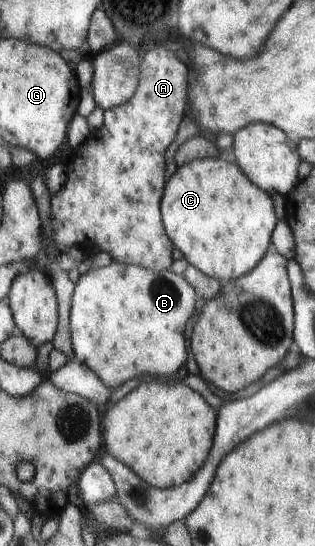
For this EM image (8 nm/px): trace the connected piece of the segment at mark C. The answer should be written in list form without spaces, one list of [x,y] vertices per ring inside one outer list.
[[[224,156],[196,159],[177,169],[165,192],[163,219],[185,258],[218,280],[236,280],[256,269],[278,220],[272,197]]]

